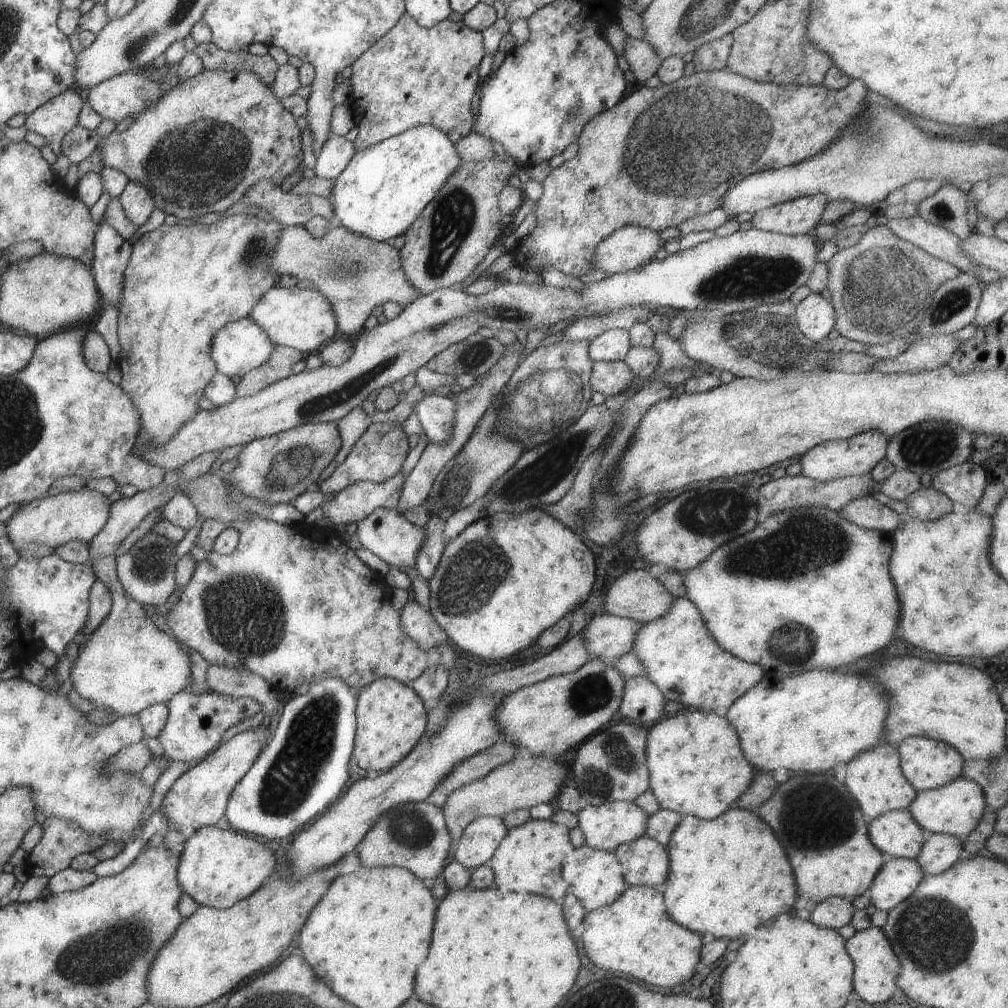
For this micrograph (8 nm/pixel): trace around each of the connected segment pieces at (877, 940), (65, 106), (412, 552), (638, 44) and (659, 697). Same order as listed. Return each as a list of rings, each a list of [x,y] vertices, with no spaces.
[[[869,927],[856,932],[846,940],[846,951],[852,958],[855,967],[853,988],[855,996],[868,1004],[882,1004],[892,998],[897,989],[896,978],[901,969],[897,954],[893,951],[885,932],[878,927]]]
[[[71,87],[38,107],[27,117],[25,127],[44,137],[58,158],[62,153],[62,140],[79,123],[84,104],[83,93]]]
[[[378,508],[358,523],[357,533],[363,548],[382,558],[390,567],[410,568],[416,564],[418,550],[426,538],[426,528],[417,528],[398,514],[397,509]]]
[[[630,37],[626,38],[626,48],[624,48],[624,57],[630,65],[630,71],[640,82],[650,83],[652,78],[657,75],[663,59],[658,56],[658,52],[648,45],[644,40],[636,40]]]
[[[646,676],[631,677],[625,680],[618,711],[624,721],[650,728],[667,715],[664,711],[666,704],[662,690],[652,680]]]

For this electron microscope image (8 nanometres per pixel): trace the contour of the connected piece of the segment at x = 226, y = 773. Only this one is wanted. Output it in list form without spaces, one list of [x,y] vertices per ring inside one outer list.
[[[261,723],[255,729],[236,734],[174,782],[161,805],[162,814],[174,823],[172,828],[179,831],[187,827],[202,829],[206,826],[215,826],[221,818],[224,818],[236,784],[261,754],[268,740],[270,727]]]

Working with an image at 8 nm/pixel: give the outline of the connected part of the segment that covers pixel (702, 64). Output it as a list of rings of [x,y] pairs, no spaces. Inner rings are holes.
[[[732,33],[700,46],[694,54],[693,62],[696,66],[695,70],[701,72],[725,69],[732,46]]]

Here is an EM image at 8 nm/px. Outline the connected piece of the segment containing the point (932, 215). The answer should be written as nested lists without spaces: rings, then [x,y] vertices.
[[[944,183],[934,196],[919,203],[918,215],[964,240],[974,231],[970,230],[966,217],[969,205],[965,192],[956,185]]]

